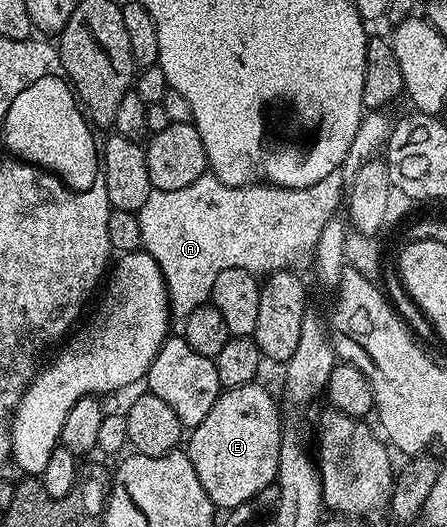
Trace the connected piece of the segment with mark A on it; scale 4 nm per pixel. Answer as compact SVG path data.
M342 171L313 182L304 188L277 188L266 182L229 186L221 178L210 174L197 178L190 186L181 190L153 190L145 198L145 206L138 210L141 222L142 251L150 254L157 262L167 283L167 297L171 299L171 315L183 321L197 306L208 303L213 282L221 270L236 268L249 270L263 278L272 272L290 269L302 256L310 257L325 222L336 219L335 212L345 200L345 181Z

